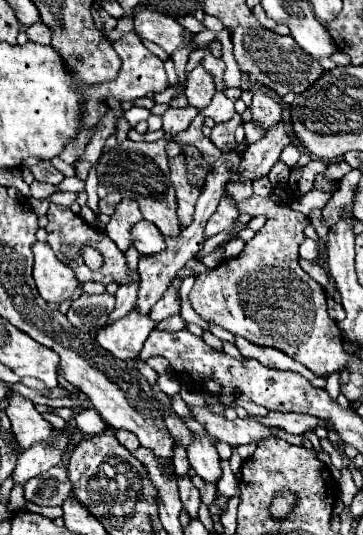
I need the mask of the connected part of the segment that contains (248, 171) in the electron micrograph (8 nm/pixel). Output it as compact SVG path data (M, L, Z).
M277 122L269 132L255 144L247 146L247 152L241 156L239 174L247 180L255 180L259 176L269 174L273 164L279 160L279 154L285 146L291 144L291 136L285 130L285 122Z

